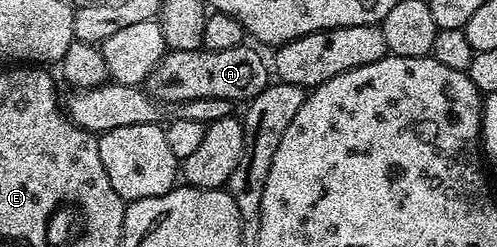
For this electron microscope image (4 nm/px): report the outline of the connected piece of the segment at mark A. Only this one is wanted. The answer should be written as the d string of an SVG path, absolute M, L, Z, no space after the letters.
M249 43L232 46L232 50L216 50L208 52L199 50L192 52L184 50L167 51L162 61L154 68L154 76L171 76L171 101L185 102L200 98L220 98L231 102L249 102L256 94L260 94L271 83L272 72L268 67L268 60L257 52L257 47L249 48Z

